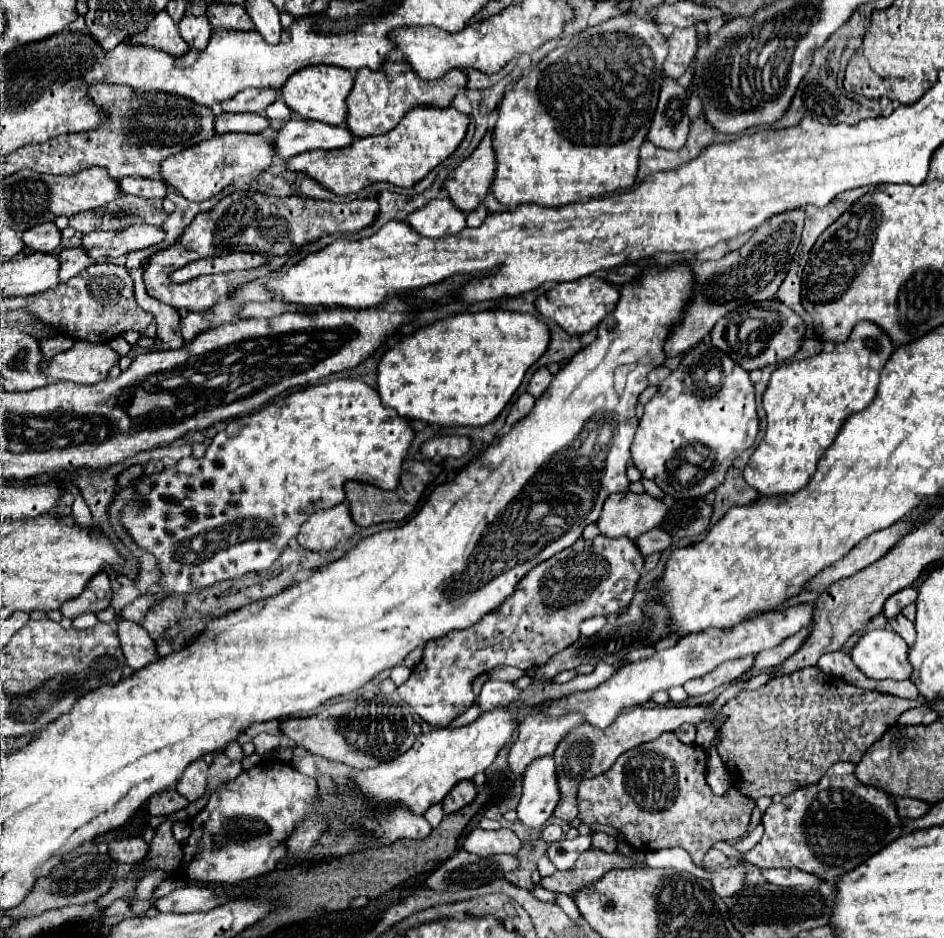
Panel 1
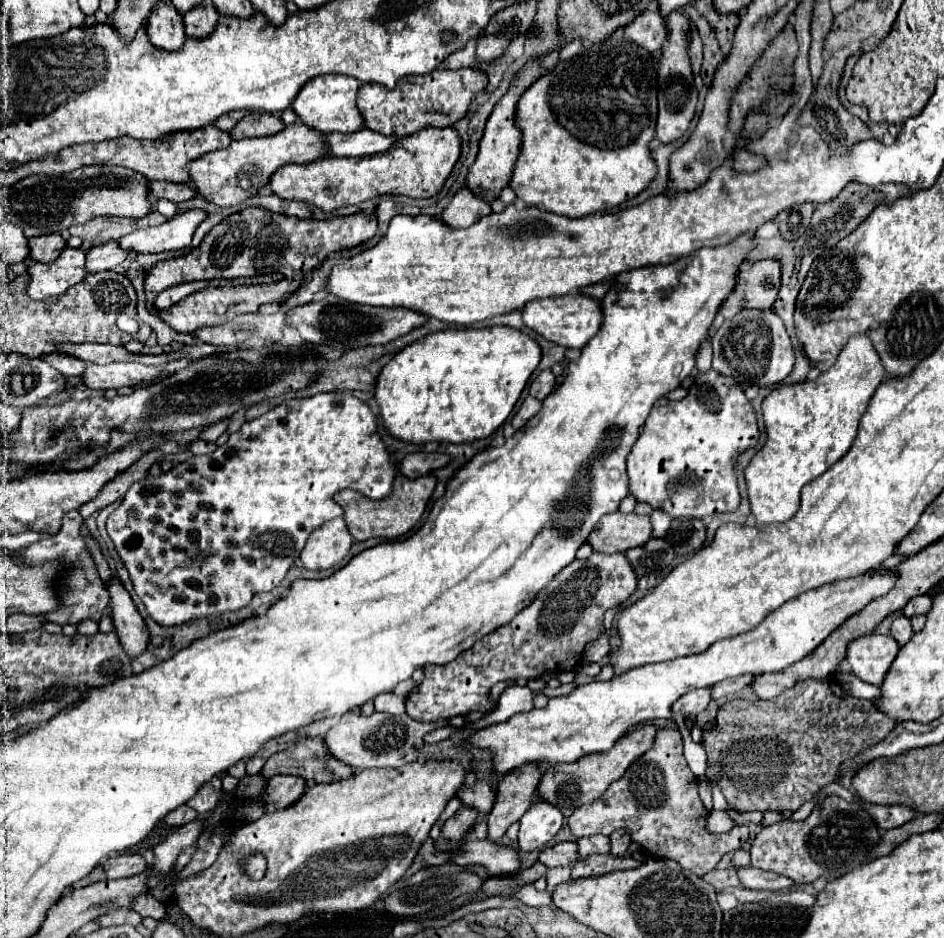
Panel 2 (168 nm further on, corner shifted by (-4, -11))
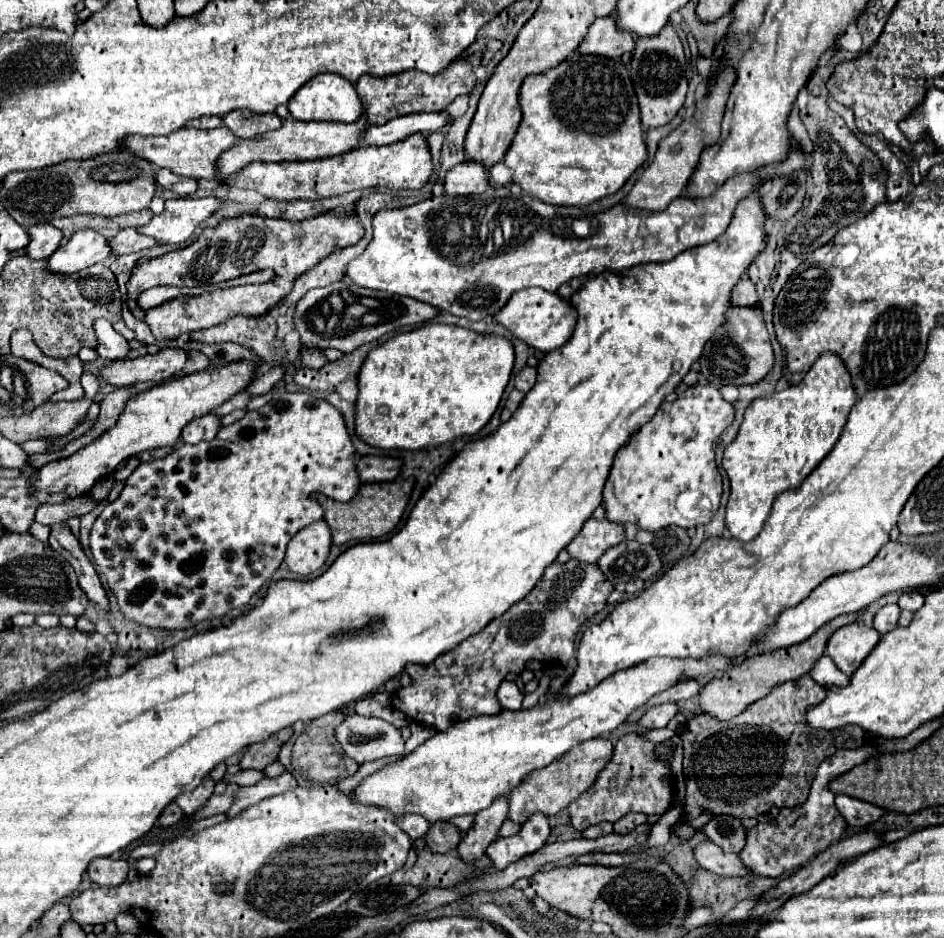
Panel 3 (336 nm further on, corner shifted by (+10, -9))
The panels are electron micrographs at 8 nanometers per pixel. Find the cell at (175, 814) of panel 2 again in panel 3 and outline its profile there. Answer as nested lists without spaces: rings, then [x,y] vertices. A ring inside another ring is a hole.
[[[172,802],[172,804],[168,804],[168,808],[160,814],[158,824],[160,824],[160,826],[172,826],[172,824],[180,822],[182,816],[184,816],[184,812],[180,810],[180,806],[178,806],[176,802]]]

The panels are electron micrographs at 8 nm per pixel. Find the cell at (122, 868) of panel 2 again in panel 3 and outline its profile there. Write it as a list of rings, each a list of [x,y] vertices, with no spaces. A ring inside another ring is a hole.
[[[96,858],[88,866],[88,876],[100,886],[120,886],[128,878],[128,862],[112,858]]]

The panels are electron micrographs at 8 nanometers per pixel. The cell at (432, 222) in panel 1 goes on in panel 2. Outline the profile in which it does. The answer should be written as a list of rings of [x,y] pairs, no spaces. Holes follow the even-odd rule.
[[[460,190],[452,202],[448,204],[448,208],[442,212],[440,220],[450,226],[450,228],[468,228],[474,222],[478,222],[480,218],[488,216],[490,204],[476,198],[470,190]]]

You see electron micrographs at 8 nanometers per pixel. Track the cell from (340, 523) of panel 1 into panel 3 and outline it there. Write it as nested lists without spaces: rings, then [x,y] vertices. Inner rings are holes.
[[[318,520],[300,530],[290,540],[284,562],[292,572],[308,576],[324,566],[324,562],[328,560],[330,546],[332,534],[328,532],[328,524],[324,524],[324,520]]]

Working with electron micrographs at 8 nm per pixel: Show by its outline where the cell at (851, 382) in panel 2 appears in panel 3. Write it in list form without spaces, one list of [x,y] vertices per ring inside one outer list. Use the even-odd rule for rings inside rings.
[[[824,352],[806,372],[806,376],[800,384],[790,386],[784,392],[774,392],[766,398],[756,398],[746,408],[744,422],[740,424],[738,434],[732,440],[732,444],[724,450],[724,458],[722,458],[722,466],[730,480],[730,498],[726,504],[726,528],[730,530],[732,538],[750,542],[760,534],[774,498],[786,490],[800,488],[804,478],[834,448],[834,444],[838,442],[838,438],[844,430],[850,408],[856,404],[856,400],[858,400],[858,396],[852,388],[852,380],[850,380],[848,370],[844,368],[842,360],[836,354]]]

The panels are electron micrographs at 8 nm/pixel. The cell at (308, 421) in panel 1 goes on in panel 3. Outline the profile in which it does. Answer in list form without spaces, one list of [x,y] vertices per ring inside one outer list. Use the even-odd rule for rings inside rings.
[[[280,390],[260,410],[248,412],[242,420],[238,420],[230,426],[224,426],[214,440],[198,442],[198,444],[180,444],[164,458],[156,458],[152,462],[142,462],[128,476],[120,496],[112,504],[106,504],[102,514],[96,518],[96,522],[90,530],[90,550],[100,568],[100,574],[108,582],[110,592],[118,600],[120,612],[128,620],[134,620],[148,628],[186,630],[186,628],[198,626],[200,622],[204,622],[212,616],[224,616],[232,608],[248,604],[248,600],[262,588],[262,584],[270,580],[270,576],[282,564],[286,546],[296,536],[296,532],[300,532],[308,524],[320,520],[324,514],[320,504],[310,500],[312,492],[320,492],[320,494],[330,496],[332,500],[344,502],[344,500],[352,500],[352,496],[356,496],[358,486],[360,486],[360,480],[356,476],[354,448],[352,448],[352,442],[350,442],[350,436],[348,436],[348,430],[346,430],[346,424],[344,424],[344,418],[340,416],[340,412],[336,412],[336,408],[332,408],[332,404],[328,404],[326,400],[318,400],[306,392]]]

